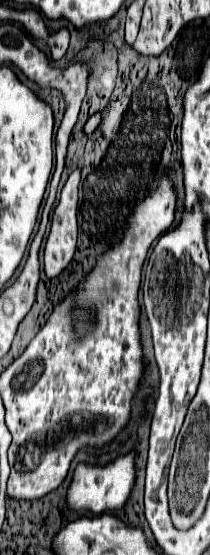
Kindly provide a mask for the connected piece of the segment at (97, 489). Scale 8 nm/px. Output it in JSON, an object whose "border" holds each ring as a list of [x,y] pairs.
{"border":[[[135,449],[115,457],[107,465],[91,465],[91,463],[79,463],[75,467],[73,479],[67,489],[67,509],[69,511],[91,511],[91,513],[105,513],[105,511],[119,511],[125,507],[127,499],[131,497],[131,491],[135,487]]]}

